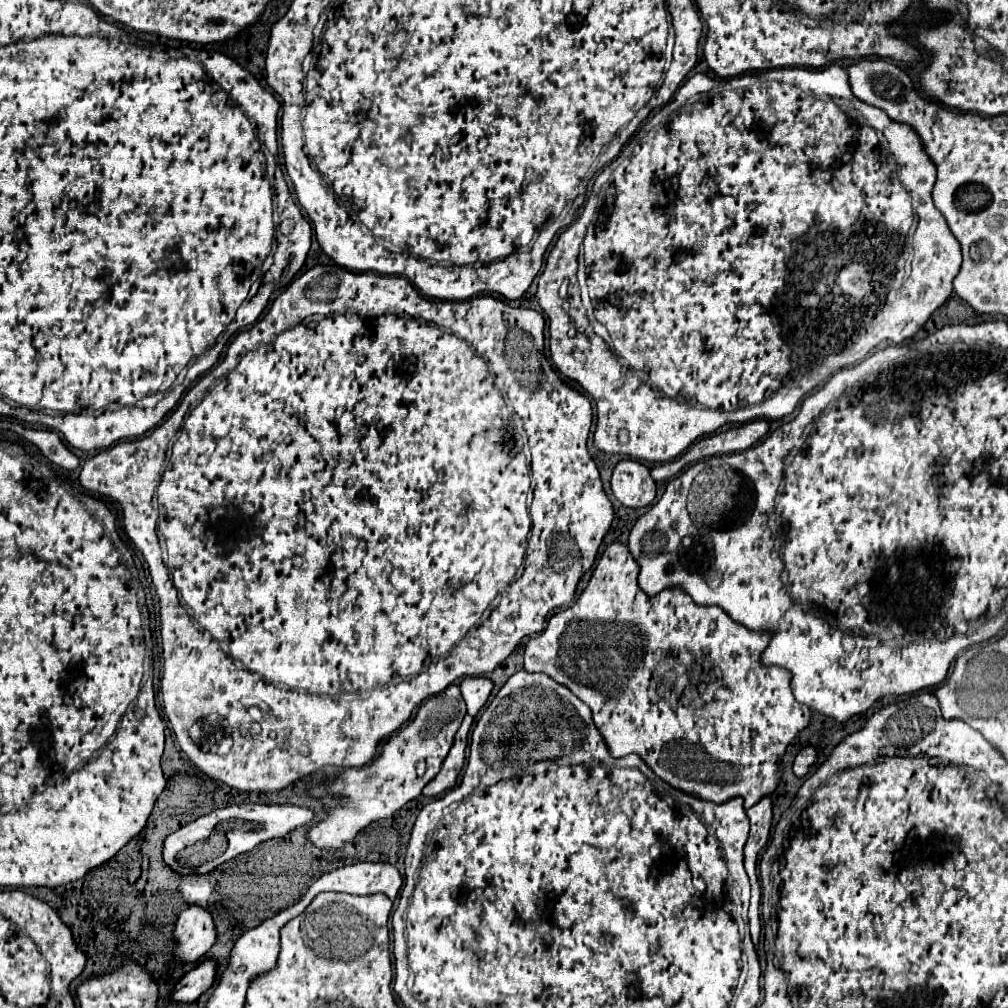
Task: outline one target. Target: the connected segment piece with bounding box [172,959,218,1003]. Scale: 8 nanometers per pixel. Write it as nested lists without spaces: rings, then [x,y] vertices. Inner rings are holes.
[[[204,959],[200,961],[192,971],[188,971],[174,987],[172,997],[176,1001],[184,1001],[184,1003],[192,1003],[196,1001],[204,991],[208,991],[214,983],[218,971],[218,963],[214,959]]]

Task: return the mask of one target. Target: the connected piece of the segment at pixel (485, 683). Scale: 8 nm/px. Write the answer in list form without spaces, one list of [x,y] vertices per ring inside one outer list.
[[[468,677],[468,679],[462,679],[460,689],[462,689],[462,697],[466,701],[468,713],[474,717],[488,701],[490,691],[494,689],[494,683],[486,677]]]

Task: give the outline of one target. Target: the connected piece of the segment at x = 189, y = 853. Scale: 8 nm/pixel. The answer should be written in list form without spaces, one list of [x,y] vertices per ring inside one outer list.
[[[246,803],[230,805],[204,815],[176,833],[168,835],[164,841],[164,861],[170,869],[178,873],[210,873],[214,867],[230,861],[232,857],[252,851],[258,843],[272,837],[286,837],[296,827],[310,827],[318,819],[312,807],[300,807],[292,803],[268,805],[268,803]]]

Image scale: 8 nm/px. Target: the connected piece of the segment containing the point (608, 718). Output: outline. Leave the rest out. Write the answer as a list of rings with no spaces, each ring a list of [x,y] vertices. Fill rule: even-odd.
[[[612,543],[602,553],[588,587],[576,603],[552,615],[548,627],[528,641],[524,669],[550,675],[582,699],[592,709],[594,723],[612,757],[636,753],[668,785],[714,803],[724,803],[740,795],[748,809],[776,789],[778,761],[792,739],[810,723],[810,709],[794,699],[786,669],[760,665],[760,653],[768,645],[768,633],[746,629],[722,607],[696,605],[680,589],[666,589],[648,597],[640,591],[636,577],[638,563],[632,559],[628,547]],[[660,653],[684,663],[686,671],[676,673],[676,669],[668,669],[660,681],[654,679]],[[712,667],[722,671],[722,679],[716,679]],[[708,675],[712,683],[700,681]],[[696,697],[704,701],[698,709],[690,707],[690,701]]]

